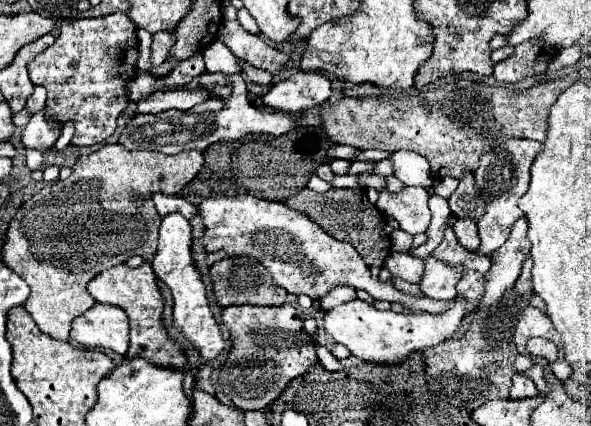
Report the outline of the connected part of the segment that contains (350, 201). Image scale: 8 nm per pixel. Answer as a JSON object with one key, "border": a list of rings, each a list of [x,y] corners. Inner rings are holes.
{"border":[[[302,188],[296,196],[288,198],[286,204],[290,208],[302,210],[308,214],[324,232],[328,232],[332,238],[350,242],[358,254],[362,256],[366,266],[376,266],[382,268],[384,260],[390,254],[390,238],[384,232],[384,216],[378,212],[374,204],[368,202],[366,190],[362,188],[330,188],[326,194],[314,194],[308,188]]]}

